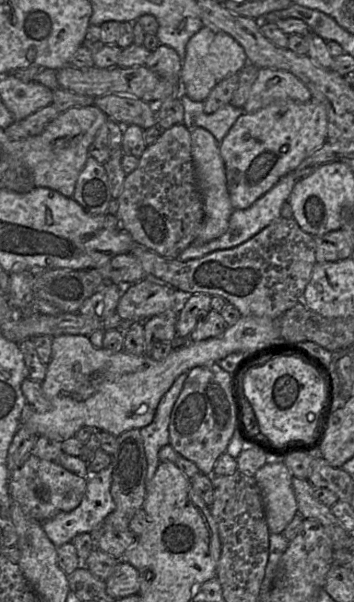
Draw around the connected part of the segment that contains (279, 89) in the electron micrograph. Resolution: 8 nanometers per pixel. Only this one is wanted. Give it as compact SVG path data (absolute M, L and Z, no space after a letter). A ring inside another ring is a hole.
M263 67L259 68L243 109L246 113L252 113L277 100L307 102L311 98L311 92L306 85L291 72Z

